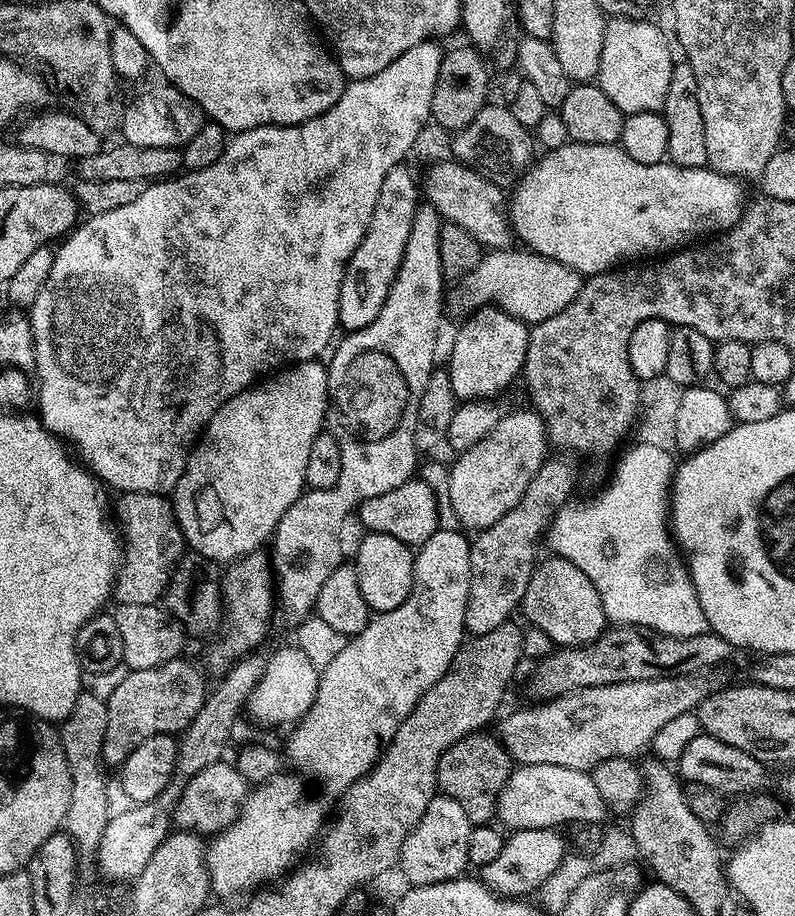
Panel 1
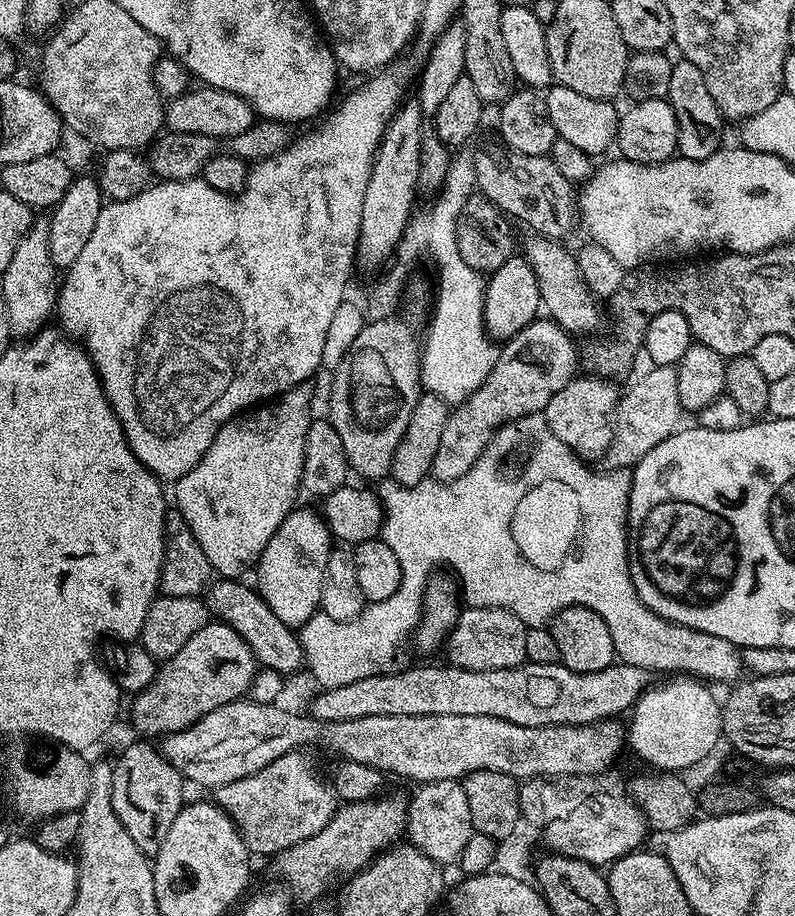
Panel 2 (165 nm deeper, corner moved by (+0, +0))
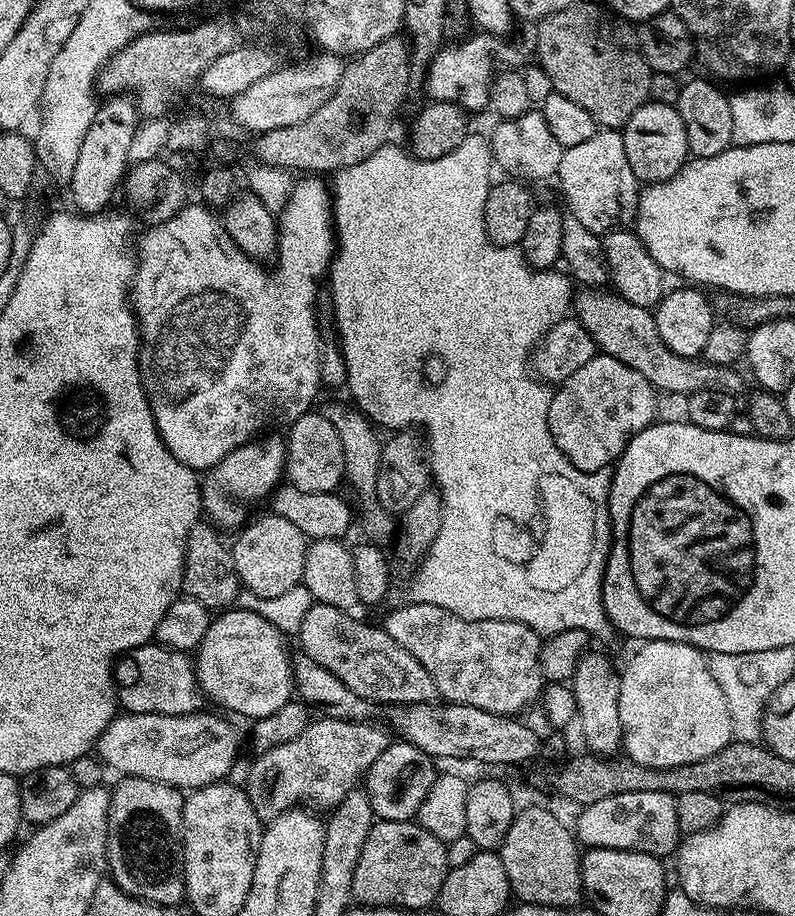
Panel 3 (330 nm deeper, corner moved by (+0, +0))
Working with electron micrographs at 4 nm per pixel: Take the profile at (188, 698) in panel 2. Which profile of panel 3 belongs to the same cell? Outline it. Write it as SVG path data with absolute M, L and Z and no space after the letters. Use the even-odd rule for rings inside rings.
M239 606L221 611L206 630L206 638L202 638L200 645L194 649L196 680L200 684L201 693L207 699L209 696L214 703L221 704L225 713L237 712L245 716L248 722L261 720L266 718L266 714L282 710L282 706L286 706L294 696L294 660L291 655L288 657L284 640L282 633L270 622L266 622L262 614Z

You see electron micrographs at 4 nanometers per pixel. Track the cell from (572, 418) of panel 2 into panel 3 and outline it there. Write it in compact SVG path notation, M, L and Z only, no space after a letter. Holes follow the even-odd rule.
M597 354L582 366L582 370L574 370L571 378L553 391L548 422L558 426L558 443L564 457L578 470L597 472L599 468L615 465L629 442L657 419L656 396L657 388L646 382L638 370L626 366L626 362L618 362L618 358Z

